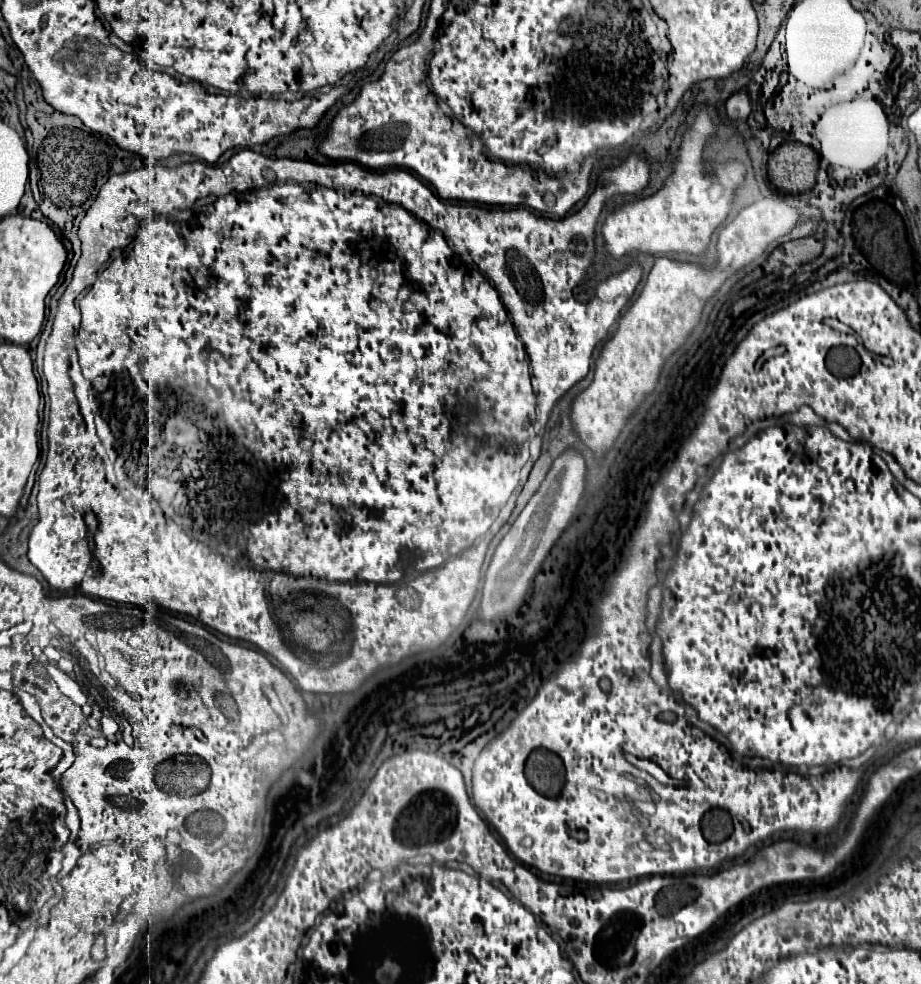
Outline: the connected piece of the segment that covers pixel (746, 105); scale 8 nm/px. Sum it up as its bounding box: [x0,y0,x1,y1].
[725,88,751,120]

